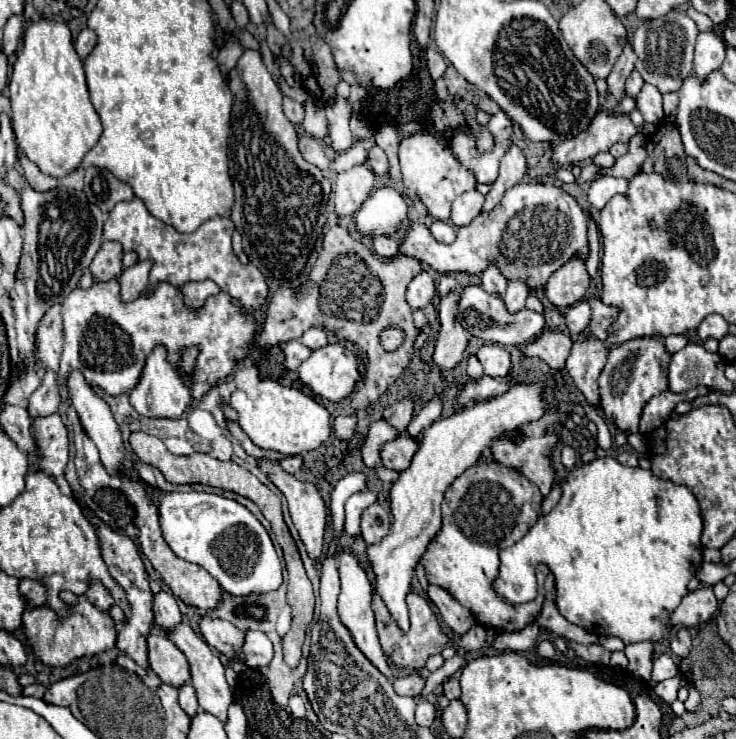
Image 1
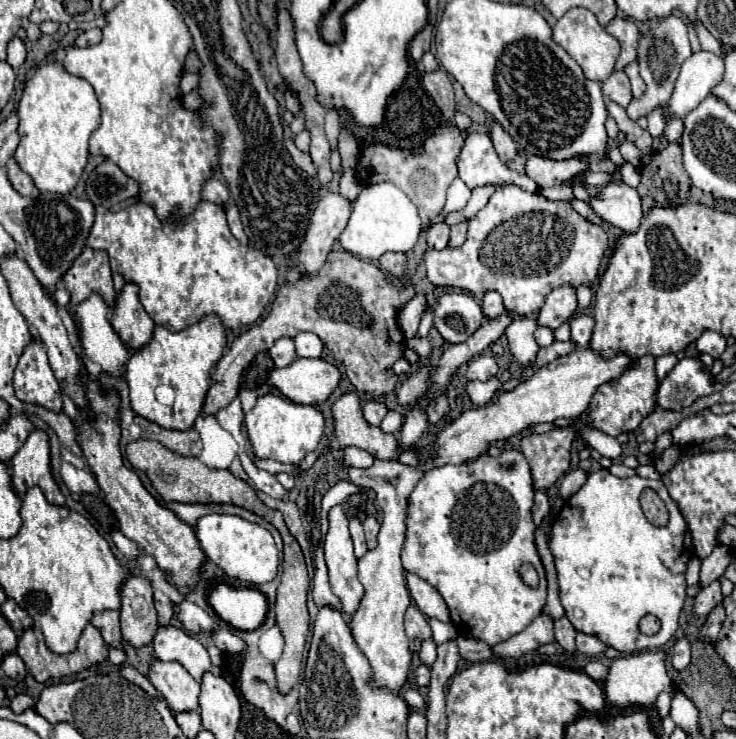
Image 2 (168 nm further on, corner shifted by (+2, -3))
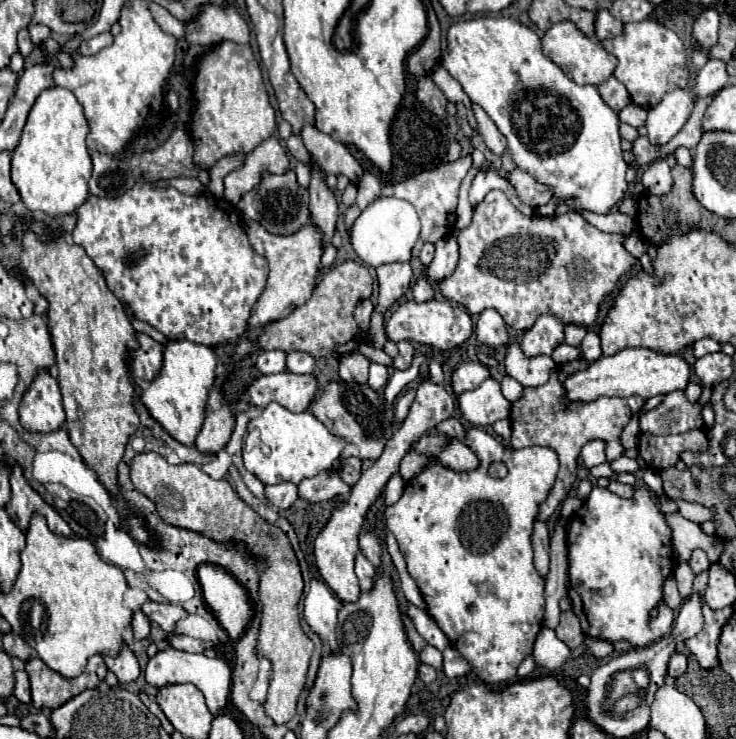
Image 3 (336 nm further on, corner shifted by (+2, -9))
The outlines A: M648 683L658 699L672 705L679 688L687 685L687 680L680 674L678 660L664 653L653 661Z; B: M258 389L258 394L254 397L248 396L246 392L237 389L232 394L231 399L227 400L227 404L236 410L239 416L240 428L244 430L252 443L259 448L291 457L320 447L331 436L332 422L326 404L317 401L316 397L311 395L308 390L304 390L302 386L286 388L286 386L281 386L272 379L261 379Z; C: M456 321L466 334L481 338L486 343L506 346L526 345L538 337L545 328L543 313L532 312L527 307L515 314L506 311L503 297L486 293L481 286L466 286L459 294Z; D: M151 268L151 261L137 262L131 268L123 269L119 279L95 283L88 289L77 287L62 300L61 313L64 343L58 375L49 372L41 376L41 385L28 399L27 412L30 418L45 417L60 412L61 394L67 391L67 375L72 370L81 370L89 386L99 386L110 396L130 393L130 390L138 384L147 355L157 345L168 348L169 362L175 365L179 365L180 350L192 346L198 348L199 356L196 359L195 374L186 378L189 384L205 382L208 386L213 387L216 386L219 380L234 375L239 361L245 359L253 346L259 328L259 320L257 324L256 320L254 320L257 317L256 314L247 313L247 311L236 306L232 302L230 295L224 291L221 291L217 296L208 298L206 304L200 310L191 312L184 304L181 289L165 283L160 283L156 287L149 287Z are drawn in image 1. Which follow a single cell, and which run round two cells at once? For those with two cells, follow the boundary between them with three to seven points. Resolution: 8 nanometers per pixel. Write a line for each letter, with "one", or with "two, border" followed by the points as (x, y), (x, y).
A: two, border (679, 675), (670, 677), (652, 688)
B: one
C: one
D: two, border (119, 279), (119, 297), (125, 302), (132, 301), (143, 295), (149, 287)

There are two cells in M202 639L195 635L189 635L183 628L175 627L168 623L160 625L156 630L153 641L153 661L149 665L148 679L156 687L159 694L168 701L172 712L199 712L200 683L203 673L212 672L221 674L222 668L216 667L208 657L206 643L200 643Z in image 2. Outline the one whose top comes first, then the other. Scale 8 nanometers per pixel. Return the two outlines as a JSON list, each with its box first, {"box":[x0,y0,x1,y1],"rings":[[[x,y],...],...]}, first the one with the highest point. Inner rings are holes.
[{"box":[151,623,222,680],"rings":[[[171,623],[160,625],[151,642],[153,658],[176,661],[197,680],[201,680],[205,672],[221,674],[222,668],[213,665],[208,657],[208,645],[202,645],[200,641],[200,637],[189,635],[183,628],[179,629]]]},{"box":[147,658,199,712],"rings":[[[153,658],[147,677],[168,701],[172,712],[199,712],[199,680],[194,679],[183,665]]]}]

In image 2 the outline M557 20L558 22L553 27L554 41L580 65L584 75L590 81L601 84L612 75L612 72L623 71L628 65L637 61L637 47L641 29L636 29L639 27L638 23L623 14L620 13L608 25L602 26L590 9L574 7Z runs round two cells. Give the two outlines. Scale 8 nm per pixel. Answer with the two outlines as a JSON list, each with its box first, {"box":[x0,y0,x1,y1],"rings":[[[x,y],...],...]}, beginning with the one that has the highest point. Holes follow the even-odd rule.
[{"box":[553,7,621,84],"rings":[[[574,7],[557,20],[558,22],[553,27],[553,39],[556,44],[563,47],[568,55],[580,65],[587,79],[598,84],[606,81],[612,72],[615,72],[614,66],[621,53],[620,43],[616,37],[608,33],[606,26],[600,25],[596,15],[585,7]]]},{"box":[606,13,641,72],"rings":[[[621,13],[606,25],[606,30],[616,37],[621,48],[621,53],[614,66],[615,72],[623,71],[628,65],[637,61],[637,47],[641,29],[636,29],[636,27],[639,27],[638,23],[633,22]]]}]

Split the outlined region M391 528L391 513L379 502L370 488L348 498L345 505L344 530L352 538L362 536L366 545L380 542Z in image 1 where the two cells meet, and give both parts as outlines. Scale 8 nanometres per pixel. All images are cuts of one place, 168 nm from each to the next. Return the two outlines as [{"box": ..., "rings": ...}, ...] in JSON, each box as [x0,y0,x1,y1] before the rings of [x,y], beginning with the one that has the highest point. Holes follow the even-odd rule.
[{"box":[344,488,379,538],"rings":[[[370,488],[364,492],[358,492],[348,498],[345,505],[345,524],[344,530],[348,536],[352,538],[360,538],[361,531],[361,516],[366,508],[371,504],[379,502],[377,493],[371,491]]]},{"box":[361,502,391,545],"rings":[[[380,502],[371,504],[361,516],[362,538],[366,545],[380,542],[391,528],[391,513]]]}]

